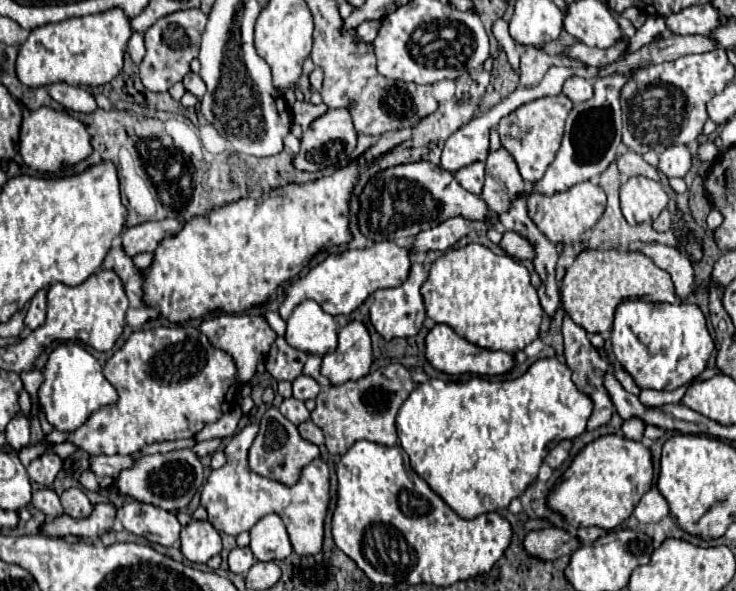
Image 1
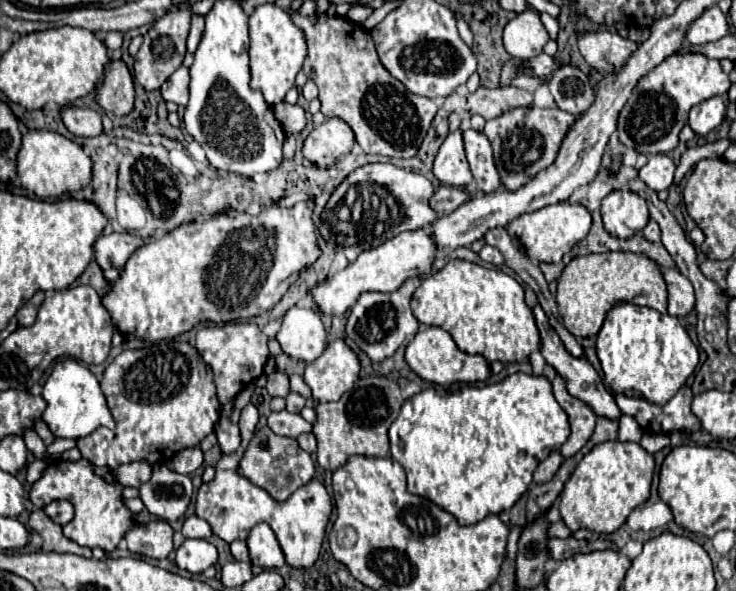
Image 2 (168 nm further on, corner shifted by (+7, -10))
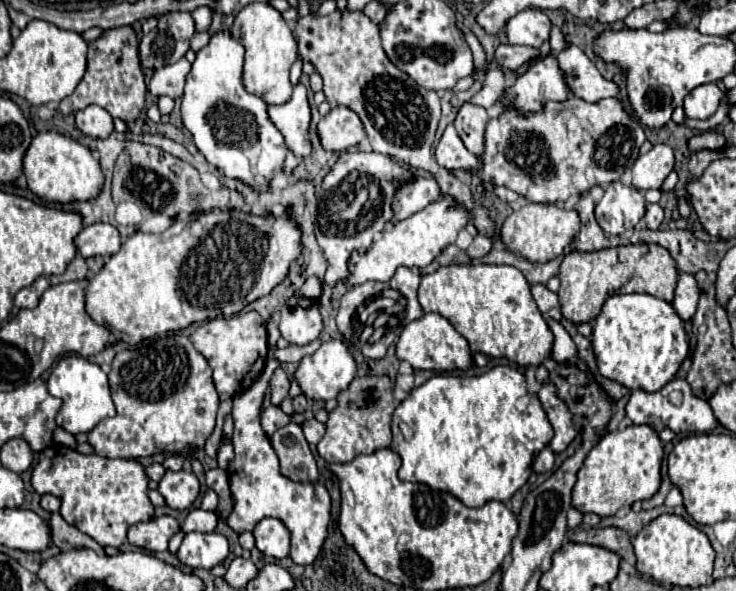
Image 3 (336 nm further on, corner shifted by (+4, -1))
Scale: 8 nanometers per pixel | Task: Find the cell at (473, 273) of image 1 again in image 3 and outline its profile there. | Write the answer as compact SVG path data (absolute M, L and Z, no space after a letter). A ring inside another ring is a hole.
M448 264L440 266L436 272L422 276L418 288L418 302L424 312L442 314L450 324L468 340L474 352L484 352L486 356L506 356L508 360L520 366L538 366L552 350L554 336L540 314L532 294L530 284L524 274L514 266L496 266L496 264Z

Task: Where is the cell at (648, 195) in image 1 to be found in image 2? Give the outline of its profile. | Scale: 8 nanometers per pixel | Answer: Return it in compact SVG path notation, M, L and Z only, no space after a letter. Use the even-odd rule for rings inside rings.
M611 191L601 201L601 217L613 237L625 237L625 231L637 233L647 225L649 211L639 195L631 191Z

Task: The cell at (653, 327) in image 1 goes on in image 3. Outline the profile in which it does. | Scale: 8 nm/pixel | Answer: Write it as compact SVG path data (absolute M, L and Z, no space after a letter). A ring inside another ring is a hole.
M616 294L610 296L600 316L594 320L592 346L600 374L630 390L658 392L666 382L676 378L682 362L690 354L684 320L672 304L650 294Z

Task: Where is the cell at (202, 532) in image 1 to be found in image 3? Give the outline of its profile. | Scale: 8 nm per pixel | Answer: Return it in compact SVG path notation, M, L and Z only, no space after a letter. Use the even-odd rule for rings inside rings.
M190 532L186 534L176 556L186 566L212 568L228 556L228 540L218 532Z

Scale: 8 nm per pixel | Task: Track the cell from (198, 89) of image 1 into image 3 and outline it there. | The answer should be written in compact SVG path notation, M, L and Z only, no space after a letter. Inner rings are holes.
M186 58L174 62L170 66L162 66L160 70L154 72L154 76L150 80L150 92L156 96L166 94L170 98L182 96L188 72L190 72L190 62Z

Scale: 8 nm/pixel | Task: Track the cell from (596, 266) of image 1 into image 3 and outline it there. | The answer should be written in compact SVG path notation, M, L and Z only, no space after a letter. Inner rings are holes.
M628 244L593 252L570 252L560 264L560 308L562 316L574 324L592 322L602 304L614 292L646 292L660 300L672 302L678 270L666 248L658 244Z

